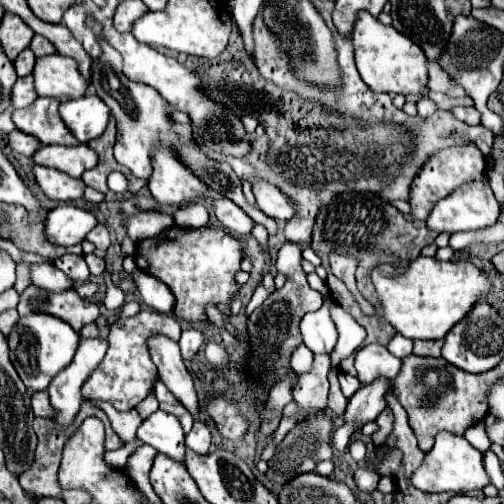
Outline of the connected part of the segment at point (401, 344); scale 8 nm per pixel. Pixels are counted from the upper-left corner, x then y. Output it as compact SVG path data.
M396 334L386 348L388 348L390 354L394 354L394 356L398 356L398 358L406 358L406 356L412 354L412 344L414 344L414 342L412 342L410 338L406 338L406 336L402 336L402 334Z

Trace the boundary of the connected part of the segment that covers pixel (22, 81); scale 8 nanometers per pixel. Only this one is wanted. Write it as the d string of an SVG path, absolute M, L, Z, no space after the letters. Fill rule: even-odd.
M32 76L18 78L14 88L12 88L12 106L14 108L26 108L36 98L38 98L38 94L34 92L34 78Z

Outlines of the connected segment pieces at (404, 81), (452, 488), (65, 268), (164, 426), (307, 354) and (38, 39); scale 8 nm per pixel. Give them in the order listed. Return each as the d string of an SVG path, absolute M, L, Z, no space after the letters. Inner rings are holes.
M358 12L356 24L352 28L352 44L354 44L354 60L362 80L372 88L372 92L388 92L388 94L420 94L426 86L426 56L418 44L410 42L402 36L394 26L382 24L370 12Z
M440 432L436 436L434 448L426 454L424 464L412 474L412 486L424 492L454 492L468 494L472 490L482 490L490 484L490 478L482 464L482 452L476 450L464 436L456 436L450 432Z
M64 254L62 258L58 258L54 262L54 266L58 266L74 282L88 282L88 278L90 278L90 272L88 272L88 266L84 262L84 256Z
M164 410L150 414L142 422L142 426L138 428L138 436L146 444L156 448L158 452L162 452L162 454L170 456L172 460L178 460L178 462L184 464L184 460L186 460L184 430L172 414L164 412Z
M300 344L296 350L294 350L294 356L292 356L292 362L290 362L290 366L292 366L292 370L296 370L298 374L302 374L302 372L306 372L310 366L312 366L312 352L304 346L304 344Z
M38 34L32 38L30 48L32 48L32 52L34 52L38 58L40 58L40 56L48 56L48 54L54 54L54 52L56 52L54 44L52 44L50 40L46 40L44 36L38 36Z

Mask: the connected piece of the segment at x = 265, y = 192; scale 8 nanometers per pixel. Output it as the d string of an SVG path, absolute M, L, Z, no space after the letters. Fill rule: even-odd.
M258 178L254 182L254 194L256 194L256 202L258 208L270 216L270 218L278 218L278 220L290 220L294 216L294 208L288 202L288 198L284 194L280 194L280 190L270 184L268 180Z

